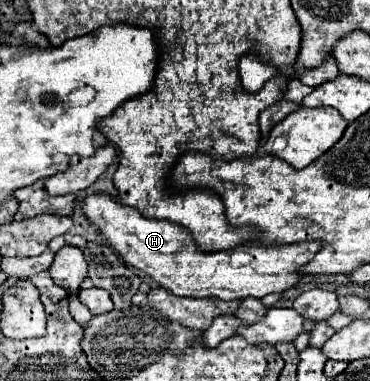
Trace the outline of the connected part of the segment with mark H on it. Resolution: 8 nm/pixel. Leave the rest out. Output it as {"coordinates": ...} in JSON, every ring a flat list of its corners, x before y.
{"coordinates":[[106,193,86,197,82,207,88,219,100,229,104,241,120,253,124,263,148,273,160,287,180,297,218,297,222,301,234,301,282,293,300,281,300,269,322,249,322,243,306,241,296,245,252,243,230,251,202,253,186,229,170,221,146,219,134,207,120,205]]}

